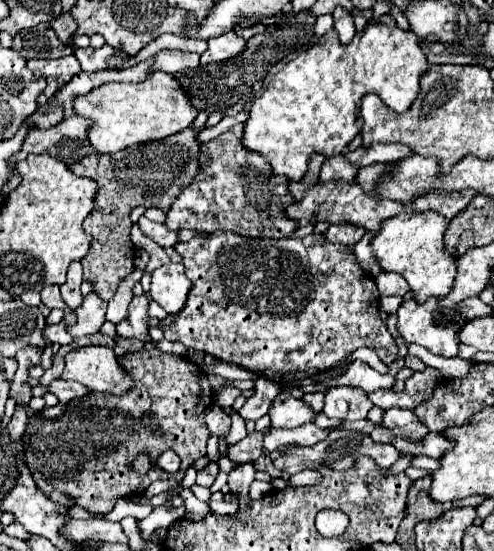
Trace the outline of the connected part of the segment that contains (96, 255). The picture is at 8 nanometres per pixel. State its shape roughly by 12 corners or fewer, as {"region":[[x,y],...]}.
{"region":[[184,129],[70,167],[100,205],[84,279],[102,299],[134,269],[132,209],[168,213],[196,181],[202,143]]}

